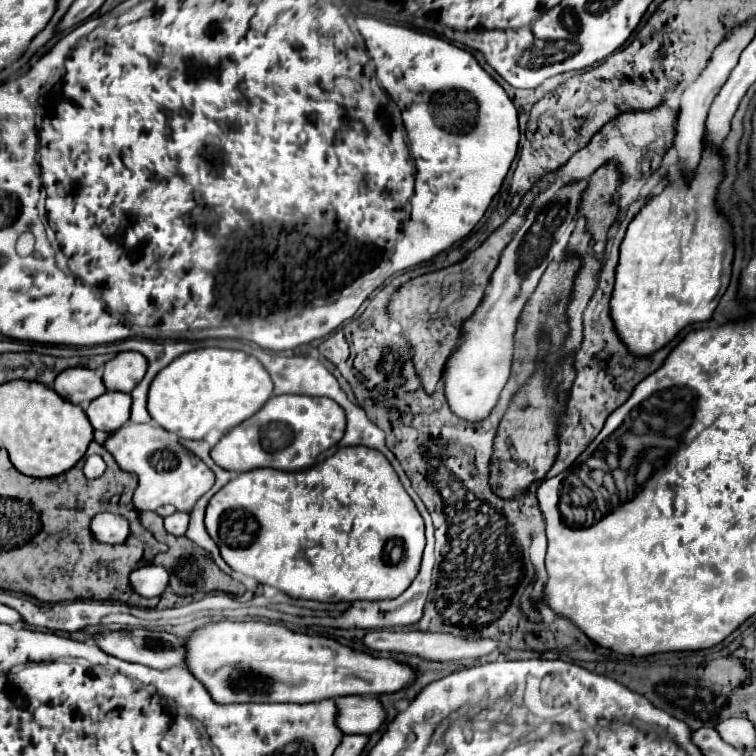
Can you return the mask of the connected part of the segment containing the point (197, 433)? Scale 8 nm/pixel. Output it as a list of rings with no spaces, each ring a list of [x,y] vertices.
[[[196,349],[176,358],[150,385],[148,411],[160,427],[182,439],[204,439],[210,429],[222,433],[252,417],[272,397],[272,379],[262,363],[234,349]]]

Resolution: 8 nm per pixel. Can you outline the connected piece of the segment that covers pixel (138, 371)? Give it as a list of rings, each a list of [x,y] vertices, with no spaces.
[[[124,351],[104,365],[102,379],[108,391],[130,393],[130,389],[134,389],[134,385],[142,381],[142,377],[146,375],[146,369],[148,369],[146,357],[134,351]]]

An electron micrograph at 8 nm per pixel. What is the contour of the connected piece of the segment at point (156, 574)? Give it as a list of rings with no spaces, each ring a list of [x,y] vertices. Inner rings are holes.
[[[146,565],[130,573],[130,585],[142,597],[158,597],[168,585],[168,573],[160,565]]]

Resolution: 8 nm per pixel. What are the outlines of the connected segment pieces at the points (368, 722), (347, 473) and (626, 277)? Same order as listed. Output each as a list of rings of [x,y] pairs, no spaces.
[[[346,695],[334,699],[334,705],[338,709],[334,721],[342,733],[370,735],[384,721],[384,709],[376,697]]]
[[[340,447],[332,457],[326,457],[324,461],[320,461],[320,463],[316,463],[304,471],[294,471],[294,473],[278,471],[278,469],[266,469],[266,467],[244,471],[236,479],[230,479],[210,499],[210,503],[206,507],[206,529],[208,529],[210,537],[216,541],[222,559],[234,571],[240,571],[248,577],[254,577],[256,581],[260,581],[264,585],[272,585],[272,587],[280,589],[282,593],[286,593],[294,599],[312,599],[312,601],[322,601],[322,603],[340,603],[340,601],[354,603],[354,601],[362,601],[362,599],[382,601],[382,599],[394,599],[394,597],[402,595],[402,591],[418,575],[422,551],[426,545],[424,521],[422,521],[414,501],[404,491],[404,487],[396,475],[394,467],[390,465],[390,461],[382,453],[378,453],[376,449],[370,449],[370,447]]]
[[[710,151],[710,155],[702,157],[698,175],[690,181],[690,185],[682,177],[676,183],[668,183],[664,191],[652,197],[628,225],[626,237],[620,245],[620,261],[616,267],[616,281],[610,297],[610,317],[614,321],[614,329],[618,329],[618,337],[622,337],[622,341],[630,345],[630,353],[638,353],[638,357],[646,357],[646,353],[654,353],[656,349],[666,347],[684,327],[708,321],[720,301],[722,285],[726,291],[730,283],[730,267],[734,255],[732,231],[724,217],[716,211],[714,201],[720,181],[720,157],[716,151]]]

